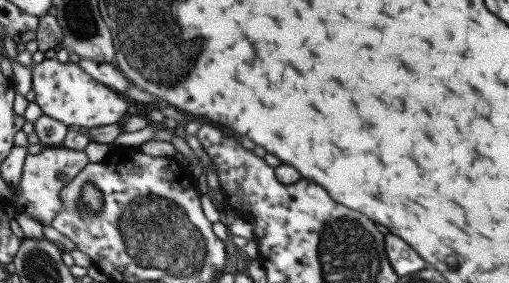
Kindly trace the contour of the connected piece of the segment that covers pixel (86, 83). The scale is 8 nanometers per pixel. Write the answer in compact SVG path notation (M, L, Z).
M44 59L32 65L32 90L36 93L35 104L42 112L67 127L98 128L116 124L128 110L128 97L97 82L79 64L62 63L55 59Z

